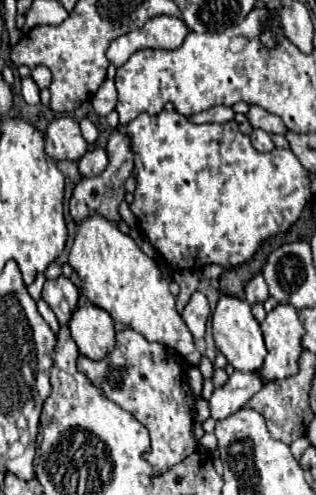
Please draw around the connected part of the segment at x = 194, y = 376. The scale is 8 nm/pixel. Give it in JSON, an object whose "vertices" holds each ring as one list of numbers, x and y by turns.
{"vertices":[[193,366,189,372,187,372,187,380,189,380,189,386,191,386,191,390,193,390,193,394,199,398,201,396,201,384,203,384,203,376,201,376,201,372]]}

